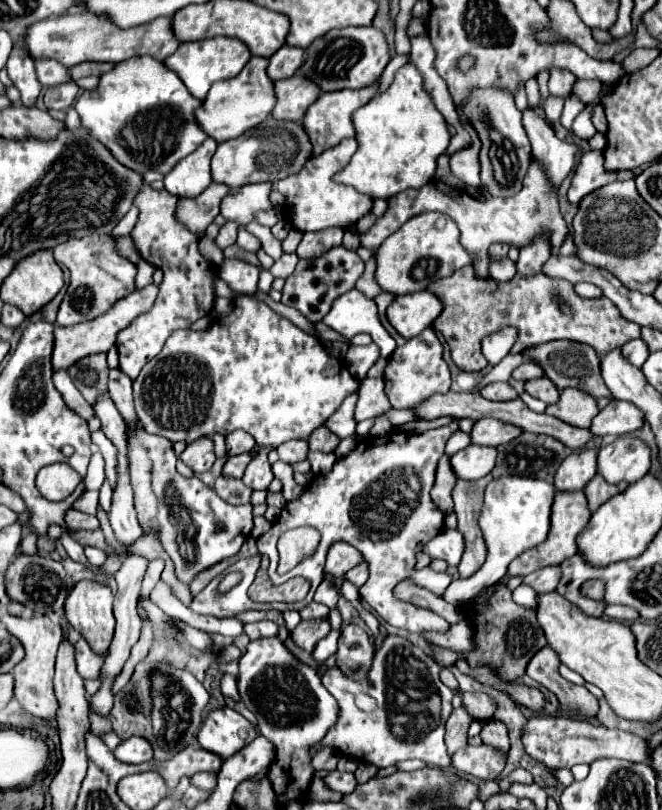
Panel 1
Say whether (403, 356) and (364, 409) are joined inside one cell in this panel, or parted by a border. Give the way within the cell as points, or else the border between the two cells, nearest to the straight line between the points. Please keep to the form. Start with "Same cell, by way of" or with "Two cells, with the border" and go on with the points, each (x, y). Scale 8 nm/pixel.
Two cells, with the border (383, 378), (385, 383), (385, 392), (388, 396), (388, 399), (390, 400), (391, 408)

